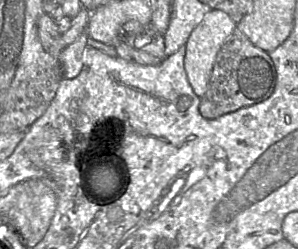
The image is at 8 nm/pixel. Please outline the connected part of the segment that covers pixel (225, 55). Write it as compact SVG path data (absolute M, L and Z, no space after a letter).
M237 27L221 46L199 111L208 119L234 112L267 99L274 91L277 72L268 52L255 46Z

